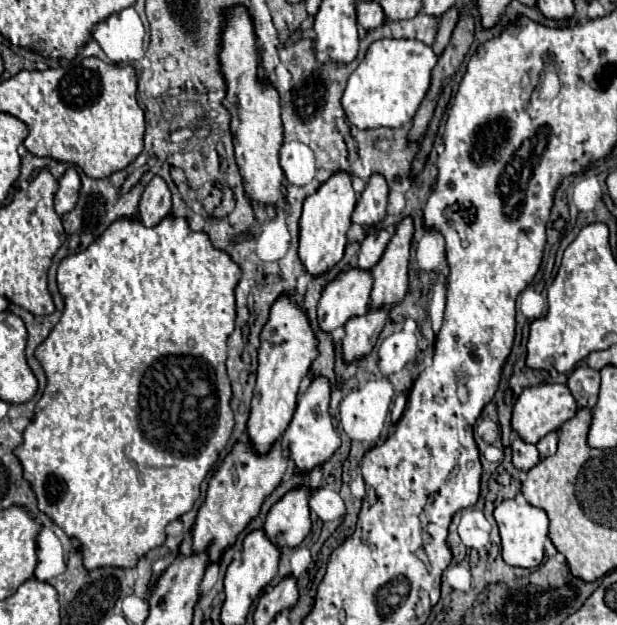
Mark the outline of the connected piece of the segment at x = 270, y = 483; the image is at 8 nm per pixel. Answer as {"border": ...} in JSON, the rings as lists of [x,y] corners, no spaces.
{"border":[[[246,436],[240,438],[208,482],[204,506],[196,516],[192,550],[202,552],[208,548],[210,562],[218,560],[220,552],[234,544],[236,536],[260,512],[264,498],[278,486],[288,468],[288,456],[290,450],[282,446],[282,438],[278,438],[278,442],[274,442],[274,446],[266,454],[258,454]]]}

